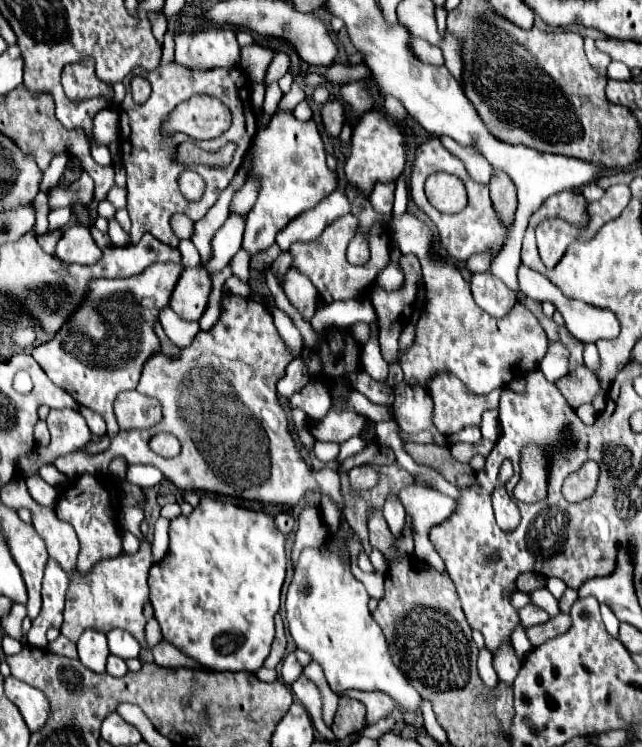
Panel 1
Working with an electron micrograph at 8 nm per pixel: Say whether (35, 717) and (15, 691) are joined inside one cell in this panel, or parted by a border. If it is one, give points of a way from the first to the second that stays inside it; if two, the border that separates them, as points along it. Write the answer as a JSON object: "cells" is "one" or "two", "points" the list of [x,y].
{"cells":"one","points":[[30,705]]}

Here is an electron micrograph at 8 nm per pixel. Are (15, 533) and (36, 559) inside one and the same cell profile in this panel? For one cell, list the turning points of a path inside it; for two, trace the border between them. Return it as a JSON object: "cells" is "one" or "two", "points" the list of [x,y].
{"cells":"one","points":[[22,549]]}

